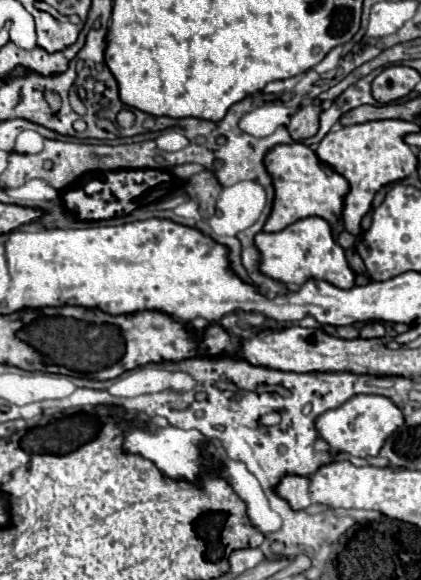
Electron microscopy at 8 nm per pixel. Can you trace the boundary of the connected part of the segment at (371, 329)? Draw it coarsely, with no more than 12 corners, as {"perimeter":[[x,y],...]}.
{"perimeter":[[367,322],[360,330],[364,339],[382,338],[384,325]]}

